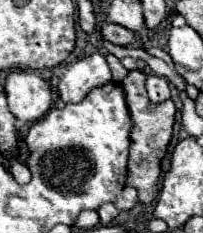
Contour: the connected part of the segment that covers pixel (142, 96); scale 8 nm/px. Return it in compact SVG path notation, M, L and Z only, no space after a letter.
M130 71L128 77L122 81L126 103L132 115L132 131L130 131L130 161L128 161L128 185L138 191L140 203L152 203L158 193L158 177L160 177L160 161L168 149L168 143L172 139L172 125L174 125L174 113L176 107L168 99L164 103L152 103L146 95L146 75L142 71Z

